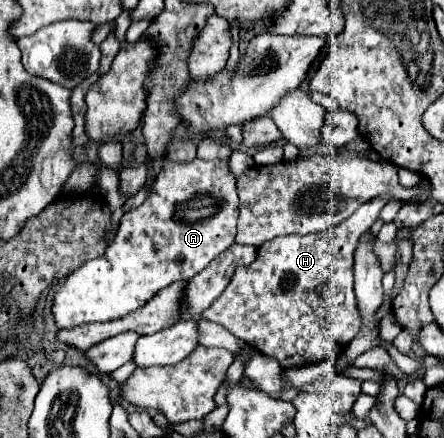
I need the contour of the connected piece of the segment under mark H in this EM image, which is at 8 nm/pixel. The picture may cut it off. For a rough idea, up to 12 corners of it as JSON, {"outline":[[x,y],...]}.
{"outline":[[385,199],[263,243],[201,319],[285,369],[361,329],[353,251]]}

